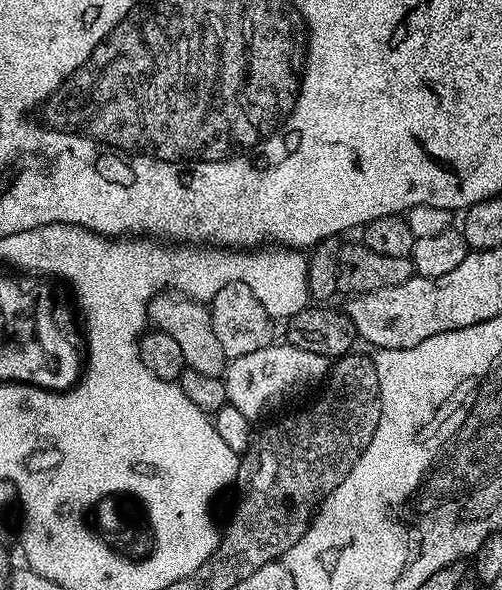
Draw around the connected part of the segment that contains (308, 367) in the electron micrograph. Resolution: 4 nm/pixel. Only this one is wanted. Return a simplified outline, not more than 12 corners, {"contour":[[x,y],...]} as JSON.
{"contour":[[288,344],[226,365],[228,405],[257,420],[330,359]]}

